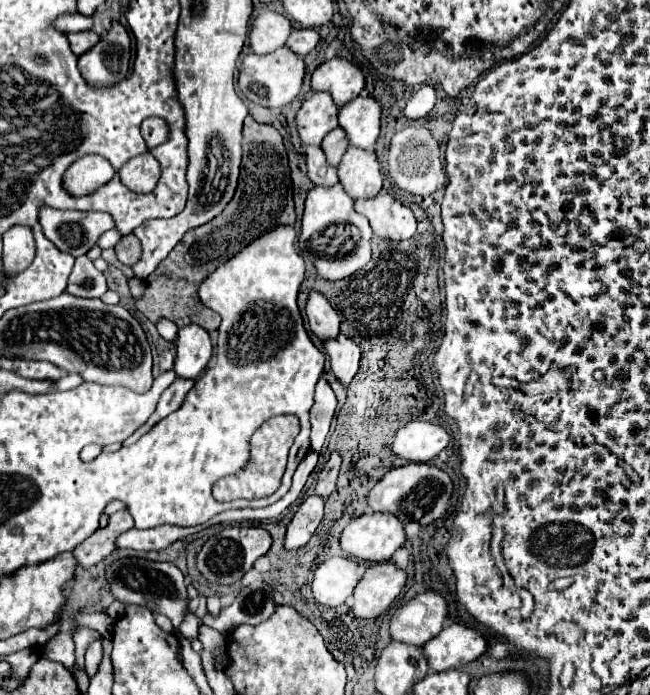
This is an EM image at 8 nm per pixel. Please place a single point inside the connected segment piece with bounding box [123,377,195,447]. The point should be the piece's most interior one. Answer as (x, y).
(171, 400)

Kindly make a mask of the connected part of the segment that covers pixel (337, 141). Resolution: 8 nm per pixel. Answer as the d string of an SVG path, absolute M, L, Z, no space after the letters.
M335 127L331 133L327 133L325 139L323 139L323 143L321 143L321 149L323 149L323 153L327 157L327 163L331 167L339 165L339 161L345 155L347 147L349 147L349 141L347 141L343 129L339 129L339 127Z

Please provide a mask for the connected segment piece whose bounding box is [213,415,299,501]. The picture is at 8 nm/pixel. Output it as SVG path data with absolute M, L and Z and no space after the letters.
M277 415L265 421L251 437L249 465L239 473L239 479L225 479L225 477L219 479L213 485L213 497L217 501L235 501L235 499L259 499L275 493L285 471L289 447L293 445L297 435L299 435L299 419L295 415Z

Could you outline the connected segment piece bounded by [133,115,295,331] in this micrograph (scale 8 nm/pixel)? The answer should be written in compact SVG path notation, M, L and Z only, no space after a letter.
M249 115L243 125L243 163L235 197L219 217L189 231L183 241L179 241L179 245L167 255L167 259L161 261L155 273L145 279L143 295L133 297L135 307L153 323L161 317L167 317L177 323L177 327L197 323L207 331L215 331L221 323L221 317L201 303L197 295L199 283L221 263L231 259L239 249L259 237L267 227L279 223L295 223L285 145L277 129L271 125L261 125Z

